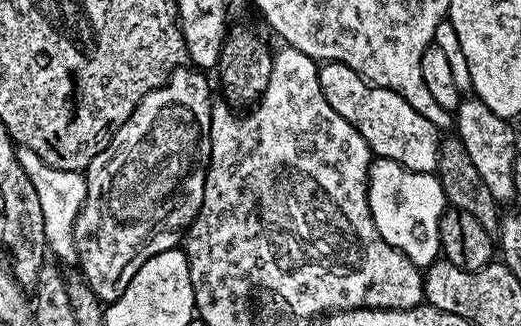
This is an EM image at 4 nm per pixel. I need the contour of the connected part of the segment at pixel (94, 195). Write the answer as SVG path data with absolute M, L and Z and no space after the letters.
M179 68L171 72L166 83L160 88L149 90L147 94L138 101L138 106L132 112L132 116L122 125L119 130L114 132L112 140L92 159L85 168L86 176L86 203L82 205L82 210L74 222L74 247L78 249L77 265L85 276L86 282L92 288L92 292L103 304L114 302L120 296L124 296L124 288L132 284L132 276L140 272L144 263L165 250L173 250L183 241L184 235L191 222L200 212L202 201L204 200L204 184L206 183L206 165L210 163L210 107L212 97L210 98L210 82L205 73L197 69Z

